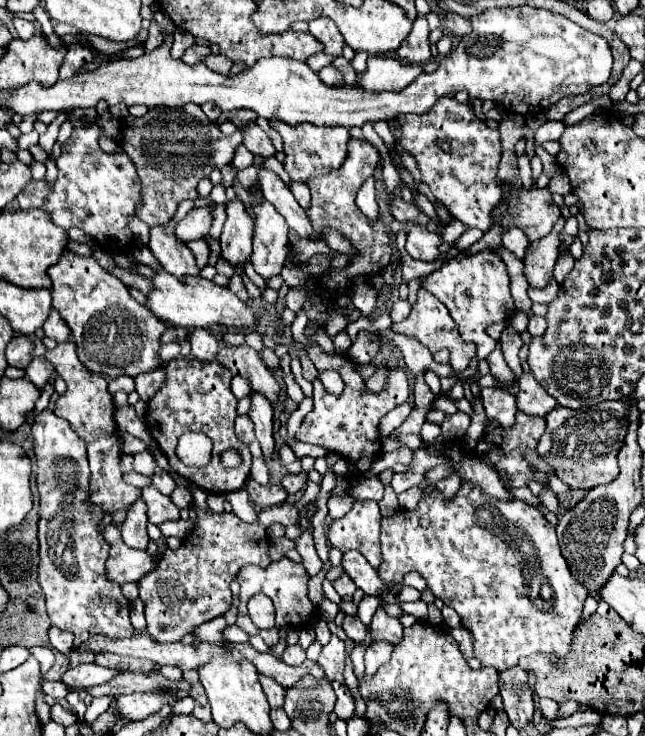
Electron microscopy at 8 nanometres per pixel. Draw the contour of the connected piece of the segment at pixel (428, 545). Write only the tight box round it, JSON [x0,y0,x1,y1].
[378,482,588,672]

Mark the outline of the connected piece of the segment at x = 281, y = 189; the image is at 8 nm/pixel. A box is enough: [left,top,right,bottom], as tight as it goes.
[258,170,312,238]

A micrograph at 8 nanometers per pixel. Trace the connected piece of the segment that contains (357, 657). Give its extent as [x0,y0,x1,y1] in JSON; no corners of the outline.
[352,646,366,680]

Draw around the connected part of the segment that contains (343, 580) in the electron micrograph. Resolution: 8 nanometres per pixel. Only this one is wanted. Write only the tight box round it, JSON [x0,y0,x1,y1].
[334,574,356,602]

